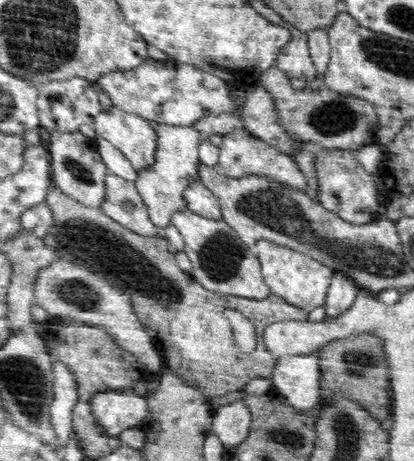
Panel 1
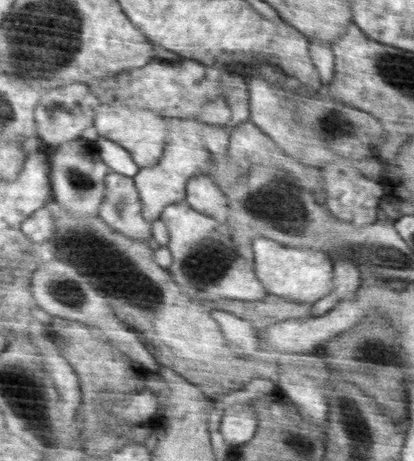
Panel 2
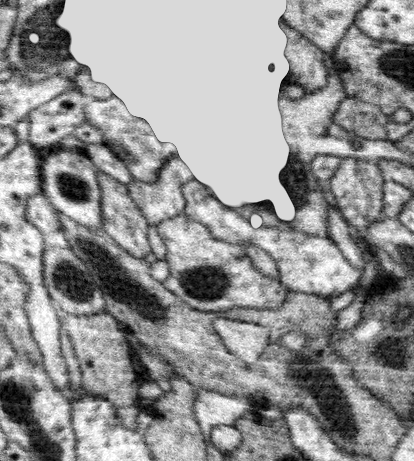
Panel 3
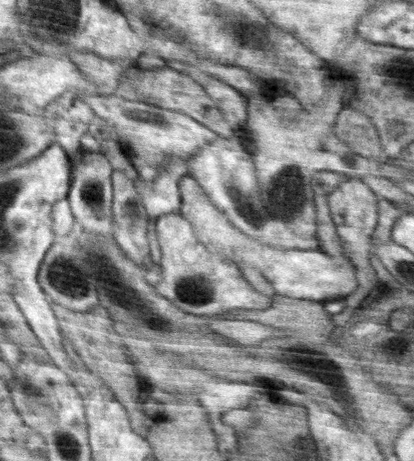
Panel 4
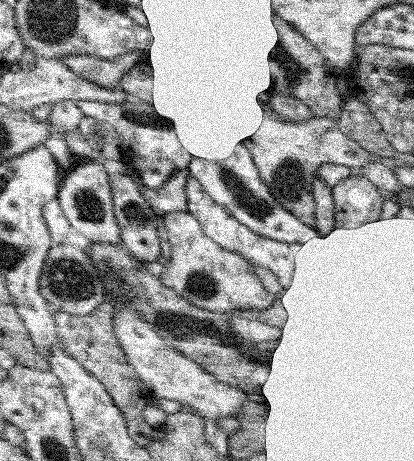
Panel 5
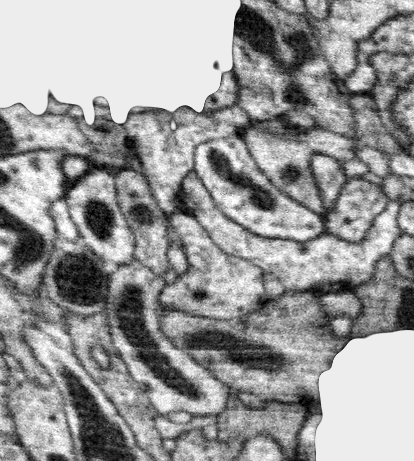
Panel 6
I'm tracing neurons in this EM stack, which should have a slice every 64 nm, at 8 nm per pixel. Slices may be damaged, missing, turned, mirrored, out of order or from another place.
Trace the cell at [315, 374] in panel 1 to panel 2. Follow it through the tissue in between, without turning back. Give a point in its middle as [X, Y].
[298, 385]

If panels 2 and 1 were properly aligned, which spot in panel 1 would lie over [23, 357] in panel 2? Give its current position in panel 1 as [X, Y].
[20, 355]

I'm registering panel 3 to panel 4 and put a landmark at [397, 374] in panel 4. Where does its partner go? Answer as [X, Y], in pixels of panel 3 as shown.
[394, 379]

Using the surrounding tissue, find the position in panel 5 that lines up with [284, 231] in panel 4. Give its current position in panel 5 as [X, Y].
[285, 223]

